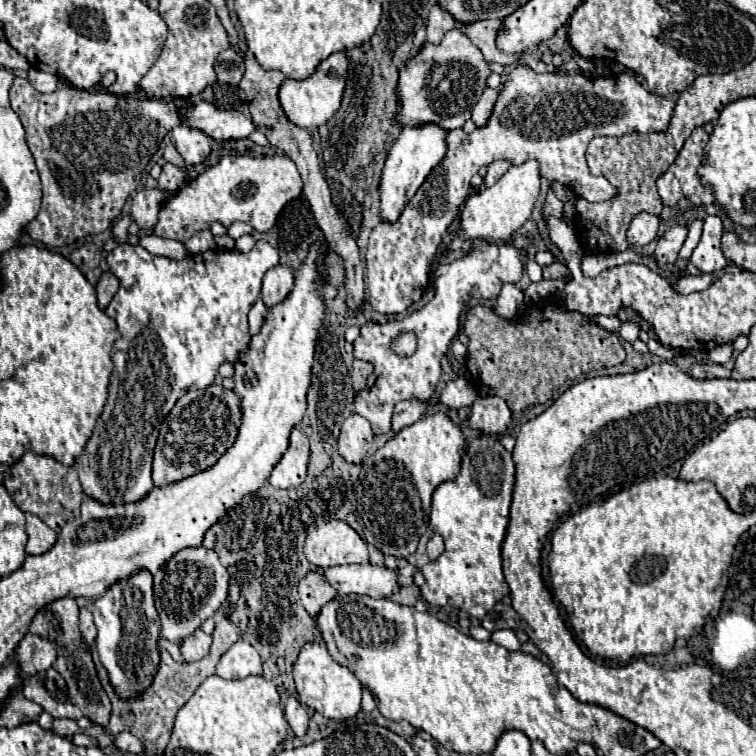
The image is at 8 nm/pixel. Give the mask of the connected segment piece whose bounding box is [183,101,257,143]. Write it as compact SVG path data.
M205 101L197 103L195 107L189 107L183 115L187 125L207 133L211 139L219 143L229 139L243 139L243 137L249 137L253 131L257 131L251 117L239 111L217 109L215 105Z

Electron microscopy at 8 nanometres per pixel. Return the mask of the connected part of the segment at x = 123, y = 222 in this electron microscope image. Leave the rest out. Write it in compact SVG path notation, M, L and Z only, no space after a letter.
M121 217L113 225L113 239L115 239L115 243L127 243L129 241L129 233L127 233L129 223L131 223L131 217Z

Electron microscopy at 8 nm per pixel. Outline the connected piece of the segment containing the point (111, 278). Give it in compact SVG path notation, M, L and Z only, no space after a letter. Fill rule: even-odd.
M103 273L99 283L95 285L95 289L97 289L99 307L105 309L109 305L109 301L113 299L113 295L117 293L117 289L119 289L119 279L113 273Z

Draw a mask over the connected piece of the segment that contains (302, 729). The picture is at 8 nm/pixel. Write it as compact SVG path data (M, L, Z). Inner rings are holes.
M289 697L285 701L285 719L287 719L287 723L291 725L291 729L293 729L293 733L297 737L301 737L301 735L307 733L309 713L307 713L307 709L295 697Z

